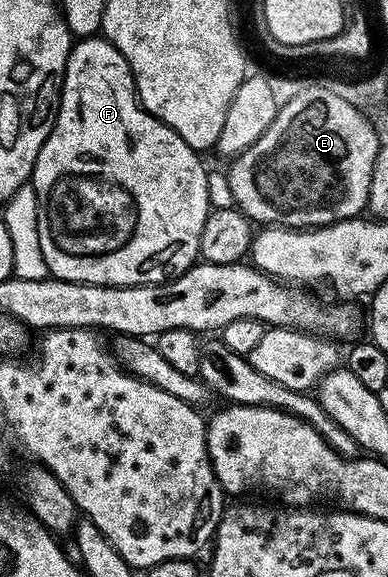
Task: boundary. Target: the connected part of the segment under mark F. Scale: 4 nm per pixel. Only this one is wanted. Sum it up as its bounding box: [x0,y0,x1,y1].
[34,37,211,287]

